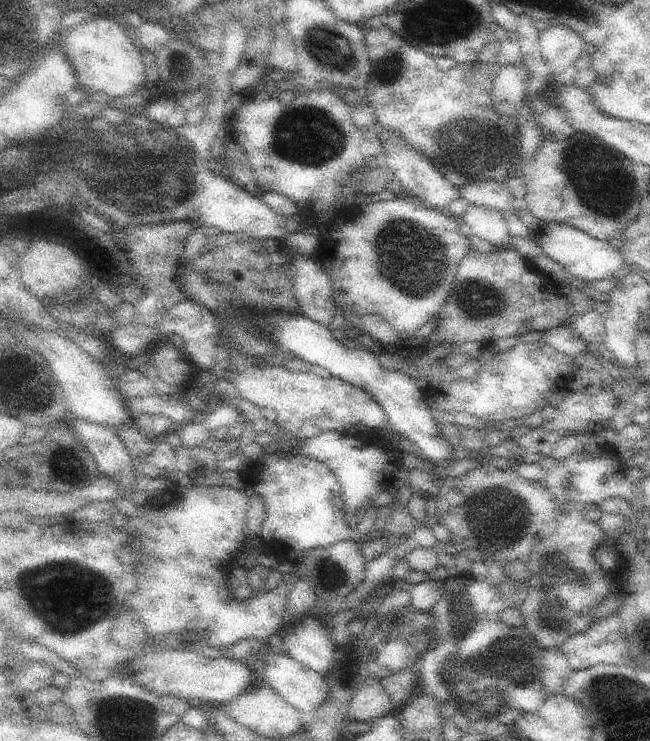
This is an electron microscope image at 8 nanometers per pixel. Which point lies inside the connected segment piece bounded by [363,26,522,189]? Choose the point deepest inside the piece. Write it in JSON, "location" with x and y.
{"location":[449,115]}

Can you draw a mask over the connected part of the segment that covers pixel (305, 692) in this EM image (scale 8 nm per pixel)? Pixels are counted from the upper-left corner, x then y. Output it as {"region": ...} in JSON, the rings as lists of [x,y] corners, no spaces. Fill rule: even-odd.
{"region":[[[269,647],[265,648],[261,657],[264,659],[265,666],[260,676],[283,700],[294,706],[296,710],[313,715],[316,710],[322,708],[322,702],[328,700],[330,688],[326,684],[326,678],[318,672],[310,670],[308,666],[297,662],[287,653],[274,654]]]}

